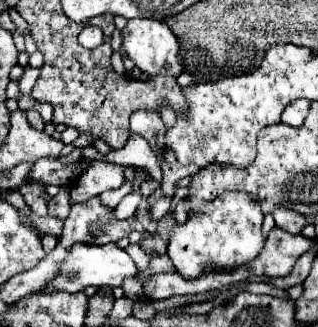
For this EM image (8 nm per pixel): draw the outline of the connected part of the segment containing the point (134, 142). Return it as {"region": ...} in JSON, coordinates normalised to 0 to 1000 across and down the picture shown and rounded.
{"region":[[[412,416],[387,453],[349,459],[349,465],[336,471],[336,489],[343,489],[343,495],[362,495],[362,502],[387,502],[387,508],[462,514],[469,532],[481,538],[481,550],[506,557],[500,483],[494,483],[494,471],[475,459],[475,446],[462,440],[462,428],[443,422],[443,416]]]}

